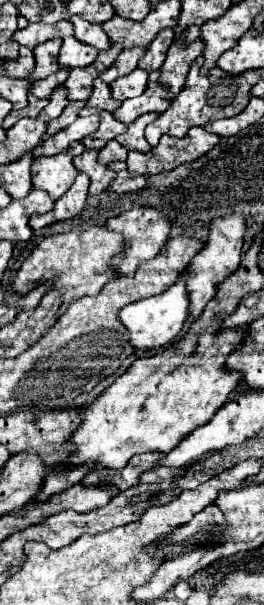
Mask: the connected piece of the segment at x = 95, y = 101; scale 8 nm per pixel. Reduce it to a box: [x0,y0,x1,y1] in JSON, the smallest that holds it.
[86,78,122,112]

